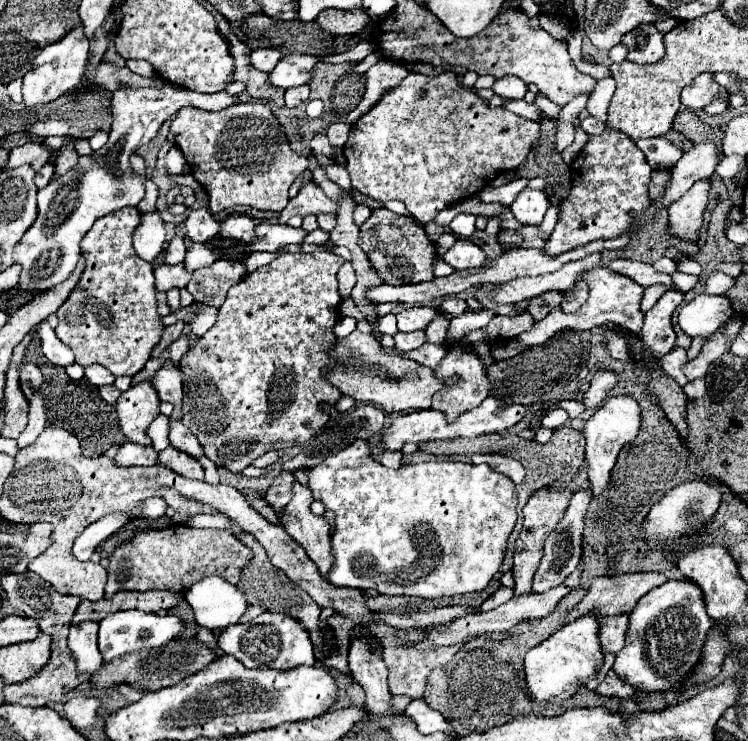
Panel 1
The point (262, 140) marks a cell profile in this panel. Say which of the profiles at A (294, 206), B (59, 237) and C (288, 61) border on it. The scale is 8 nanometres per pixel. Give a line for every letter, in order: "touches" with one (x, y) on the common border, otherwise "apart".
A: touches (284, 207)
B: touches (205, 109)
C: apart

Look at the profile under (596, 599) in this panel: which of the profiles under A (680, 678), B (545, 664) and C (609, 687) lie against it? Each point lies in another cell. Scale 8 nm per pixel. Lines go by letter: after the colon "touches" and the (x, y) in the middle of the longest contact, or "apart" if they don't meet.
A: touches (645, 594)
B: touches (583, 614)
C: apart

